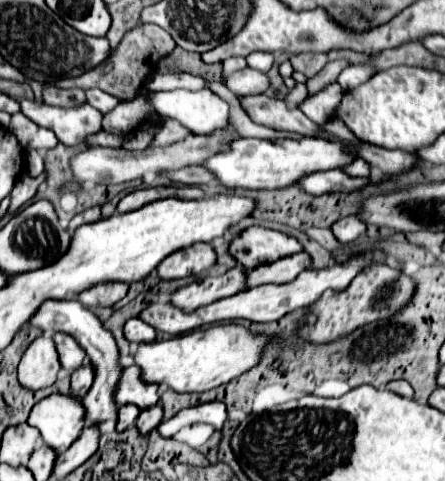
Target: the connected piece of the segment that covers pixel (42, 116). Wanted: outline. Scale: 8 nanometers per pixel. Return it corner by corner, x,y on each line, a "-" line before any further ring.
23,98
19,104
21,104
21,112
29,120
33,120
43,128
53,130
59,142
67,146
79,146
85,142
85,136
101,130
103,114
87,102
73,108
61,108
61,106
49,106
45,102

